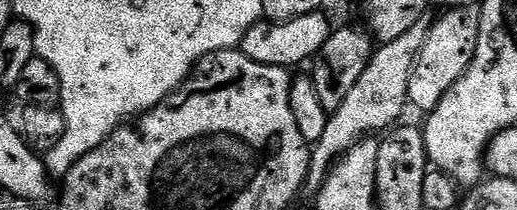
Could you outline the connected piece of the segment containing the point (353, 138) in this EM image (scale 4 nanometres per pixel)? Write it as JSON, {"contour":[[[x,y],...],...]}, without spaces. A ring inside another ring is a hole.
{"contour":[[[430,16],[417,19],[417,23],[413,23],[413,27],[405,31],[405,35],[393,39],[393,43],[379,45],[372,52],[369,67],[365,67],[365,72],[361,74],[361,79],[354,85],[353,92],[347,96],[345,103],[341,103],[341,107],[328,116],[325,135],[321,135],[319,144],[311,149],[311,166],[305,186],[308,194],[319,192],[332,164],[344,157],[358,141],[382,134],[400,120],[398,117],[402,115],[403,108],[408,108],[409,105],[407,92],[411,72],[431,29],[431,23]]]}

